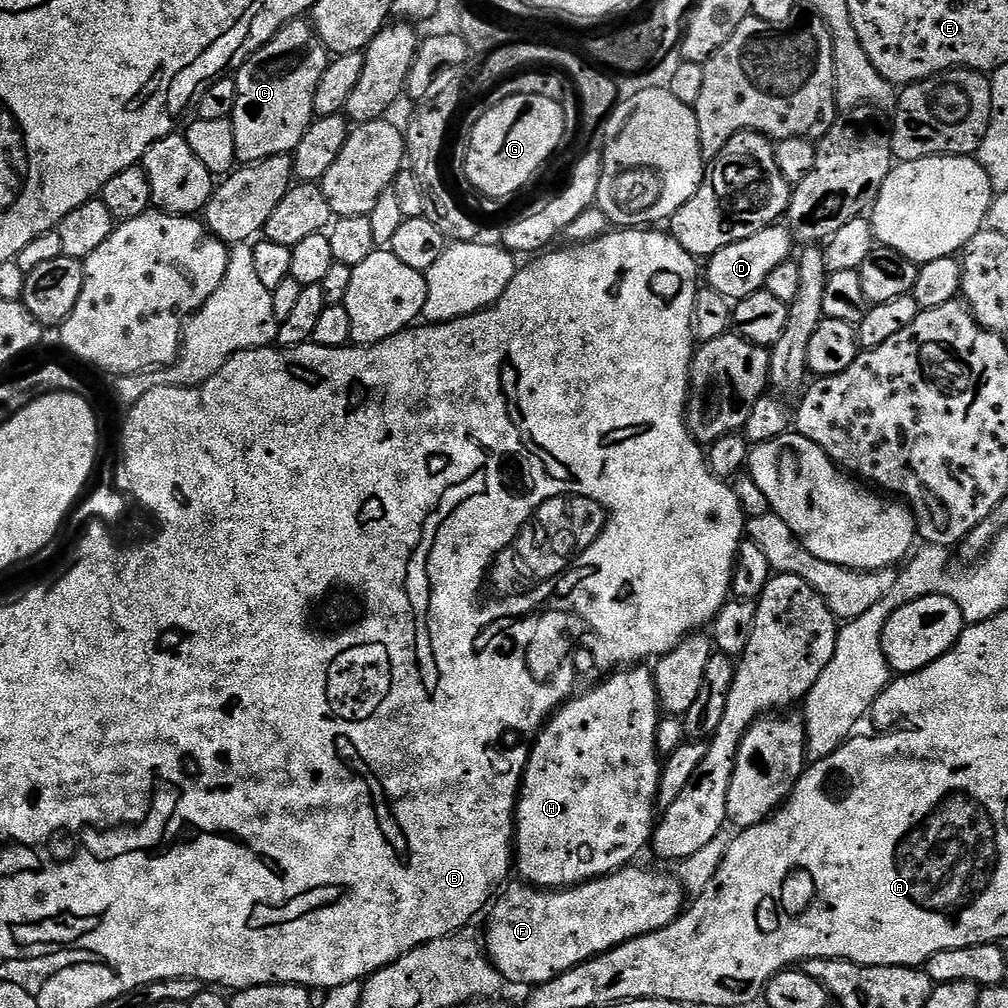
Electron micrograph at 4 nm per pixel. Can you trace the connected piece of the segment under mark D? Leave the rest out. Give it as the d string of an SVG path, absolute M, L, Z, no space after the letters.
M777 222L758 230L750 238L742 238L742 242L734 242L714 255L707 257L708 280L707 287L718 290L726 299L733 302L745 300L750 294L761 291L767 285L770 274L775 267L786 262L792 255L794 237L792 229Z

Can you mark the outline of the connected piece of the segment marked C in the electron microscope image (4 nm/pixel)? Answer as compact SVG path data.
M307 19L283 24L241 68L235 69L238 102L230 117L234 126L236 158L241 165L254 164L271 156L295 153L302 134L314 119L314 90L326 74L330 53Z

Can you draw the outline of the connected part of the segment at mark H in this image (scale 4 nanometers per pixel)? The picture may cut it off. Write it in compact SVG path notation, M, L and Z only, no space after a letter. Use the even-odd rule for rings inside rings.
M624 666L619 670L613 671L611 674L605 678L601 684L596 684L593 686L589 692L584 692L579 696L579 694L573 695L571 699L560 705L551 716L548 717L548 723L540 729L539 732L535 733L534 741L536 740L536 745L531 745L530 751L528 753L528 765L524 767L524 779L520 781L520 795L516 798L516 831L514 833L514 868L518 873L520 871L519 879L521 881L535 884L538 888L547 888L549 890L563 890L565 888L574 888L577 884L585 884L587 880L597 880L600 876L608 876L612 872L616 872L620 868L627 868L633 863L632 860L636 855L639 854L643 848L647 849L649 847L652 833L658 823L658 797L660 795L660 774L662 771L662 757L659 752L656 751L656 731L660 725L662 719L662 709L660 707L660 699L656 693L656 683L652 677L653 669L648 666Z

